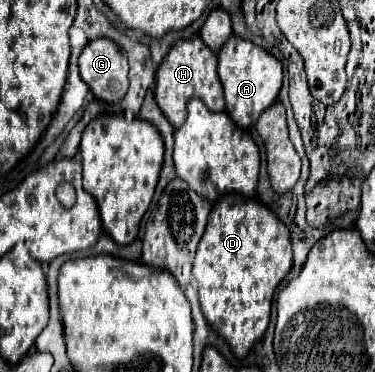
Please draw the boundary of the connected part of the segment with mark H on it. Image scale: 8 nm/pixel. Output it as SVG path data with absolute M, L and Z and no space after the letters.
M200 36L178 40L156 72L154 98L174 128L186 120L186 106L192 98L200 98L212 112L224 110L224 92L218 80L218 56L202 42Z

